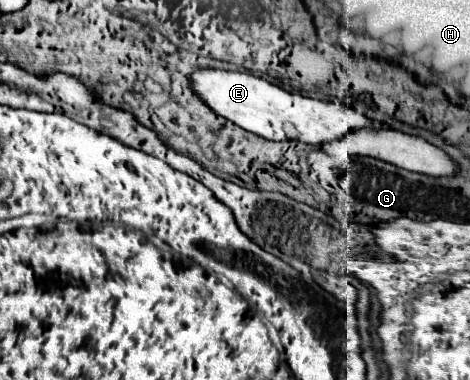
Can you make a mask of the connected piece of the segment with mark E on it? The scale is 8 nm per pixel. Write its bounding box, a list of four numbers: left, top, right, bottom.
[190,69,384,145]

